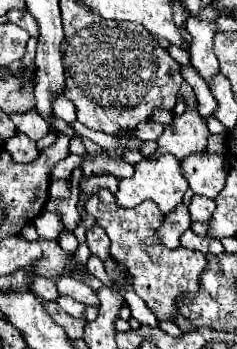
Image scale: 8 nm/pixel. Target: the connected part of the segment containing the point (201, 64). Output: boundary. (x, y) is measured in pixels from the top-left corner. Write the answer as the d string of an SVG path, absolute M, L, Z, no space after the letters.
M190 16L186 22L186 30L192 36L192 46L190 46L190 62L192 66L200 72L200 76L210 82L210 78L220 72L218 60L214 56L214 34L218 32L216 22L202 20L196 16Z

